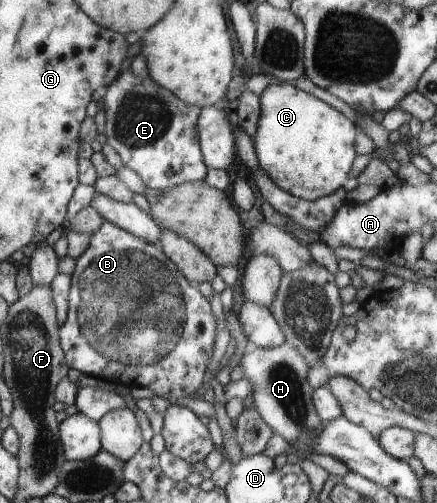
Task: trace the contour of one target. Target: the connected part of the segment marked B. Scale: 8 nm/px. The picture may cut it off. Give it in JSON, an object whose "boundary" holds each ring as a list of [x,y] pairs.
{"boundary":[[[104,221],[90,235],[89,246],[75,260],[68,317],[59,327],[60,347],[66,365],[69,369],[77,369],[86,376],[100,378],[111,385],[149,387],[162,398],[167,398],[170,405],[163,414],[161,431],[165,449],[188,463],[204,461],[214,449],[210,431],[200,419],[196,419],[192,409],[178,405],[178,399],[194,397],[202,385],[206,363],[216,343],[218,321],[212,315],[212,304],[200,293],[197,285],[185,278],[177,264],[162,251],[160,244],[146,243],[146,240],[122,231],[122,228],[110,222]]]}

